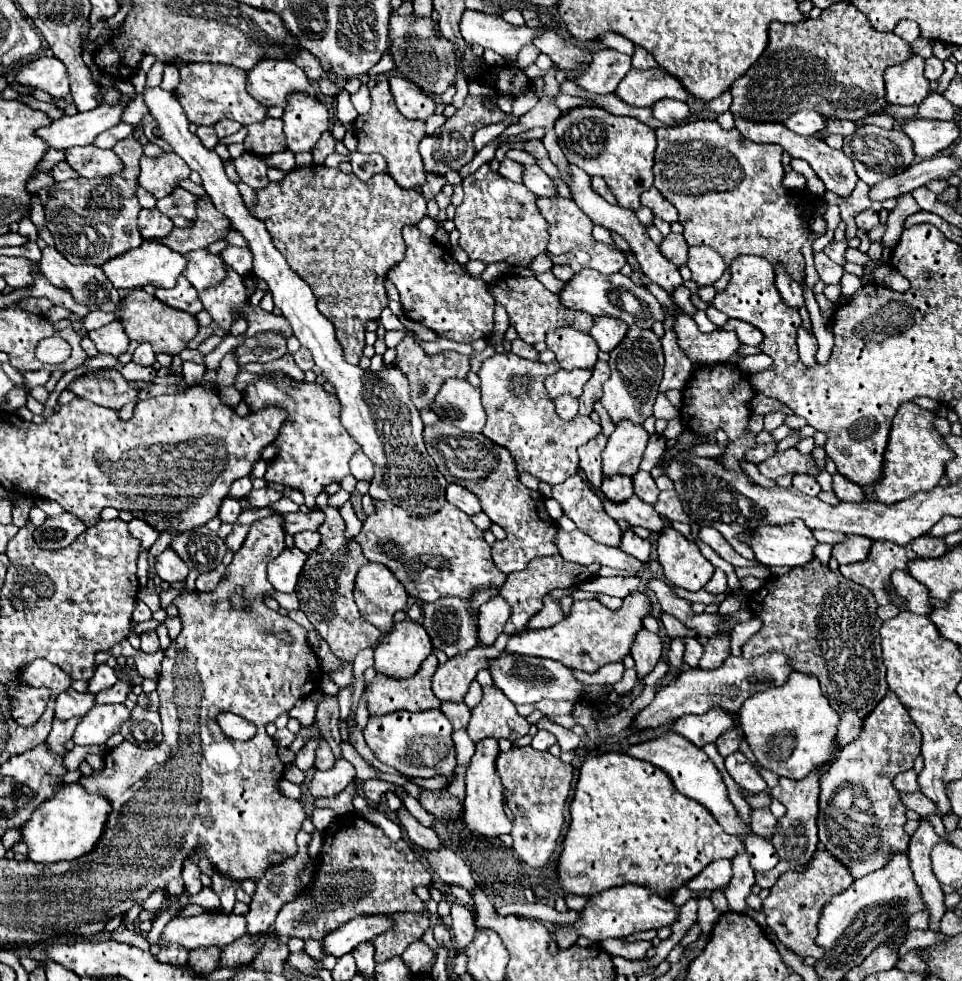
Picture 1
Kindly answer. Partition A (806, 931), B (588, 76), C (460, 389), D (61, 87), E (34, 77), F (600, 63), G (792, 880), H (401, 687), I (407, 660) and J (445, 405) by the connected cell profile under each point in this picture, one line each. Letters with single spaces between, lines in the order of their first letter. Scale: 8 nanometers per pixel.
A G
B F
C J
D E
H
I

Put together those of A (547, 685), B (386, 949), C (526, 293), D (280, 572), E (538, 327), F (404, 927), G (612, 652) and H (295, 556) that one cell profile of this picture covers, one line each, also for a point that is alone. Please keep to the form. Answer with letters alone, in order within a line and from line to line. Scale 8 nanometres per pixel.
A
B F
C E
D H
G

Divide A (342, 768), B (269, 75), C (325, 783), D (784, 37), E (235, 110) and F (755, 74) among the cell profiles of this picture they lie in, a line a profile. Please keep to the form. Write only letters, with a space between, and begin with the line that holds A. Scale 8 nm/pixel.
A C
B
D F
E

